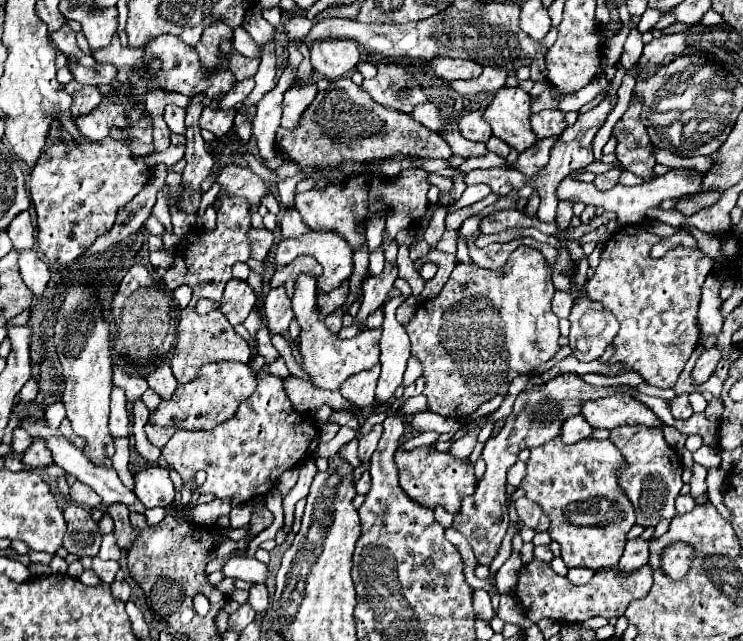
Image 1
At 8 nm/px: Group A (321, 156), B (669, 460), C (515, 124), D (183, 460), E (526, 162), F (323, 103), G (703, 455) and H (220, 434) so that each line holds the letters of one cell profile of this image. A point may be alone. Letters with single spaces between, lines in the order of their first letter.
A F
B
C
D H
E
G

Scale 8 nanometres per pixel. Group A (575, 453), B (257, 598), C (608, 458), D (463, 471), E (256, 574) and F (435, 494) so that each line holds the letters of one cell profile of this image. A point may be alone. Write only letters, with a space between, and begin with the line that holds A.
A C
B
D F
E

